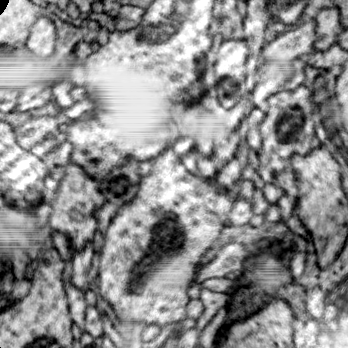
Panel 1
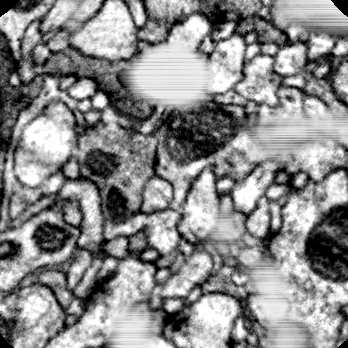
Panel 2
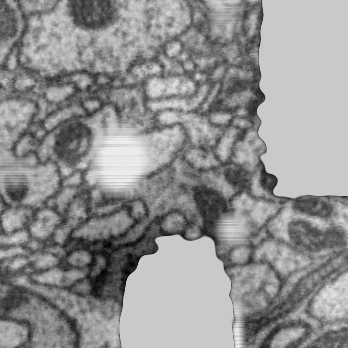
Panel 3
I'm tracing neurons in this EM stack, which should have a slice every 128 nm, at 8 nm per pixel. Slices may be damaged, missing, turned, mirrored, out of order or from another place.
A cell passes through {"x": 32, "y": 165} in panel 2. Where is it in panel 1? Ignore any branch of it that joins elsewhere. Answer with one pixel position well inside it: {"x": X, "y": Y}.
{"x": 324, "y": 204}

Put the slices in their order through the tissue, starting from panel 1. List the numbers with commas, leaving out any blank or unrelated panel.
1, 3, 2

